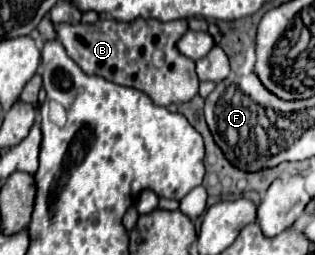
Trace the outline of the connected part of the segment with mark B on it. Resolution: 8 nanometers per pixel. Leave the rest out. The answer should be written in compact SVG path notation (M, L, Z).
M103 19L93 25L57 25L57 37L65 47L67 55L85 71L107 81L135 87L151 97L155 105L185 103L197 95L199 79L195 73L195 61L181 55L177 41L187 31L187 19L157 21L157 19L135 19L115 21Z

